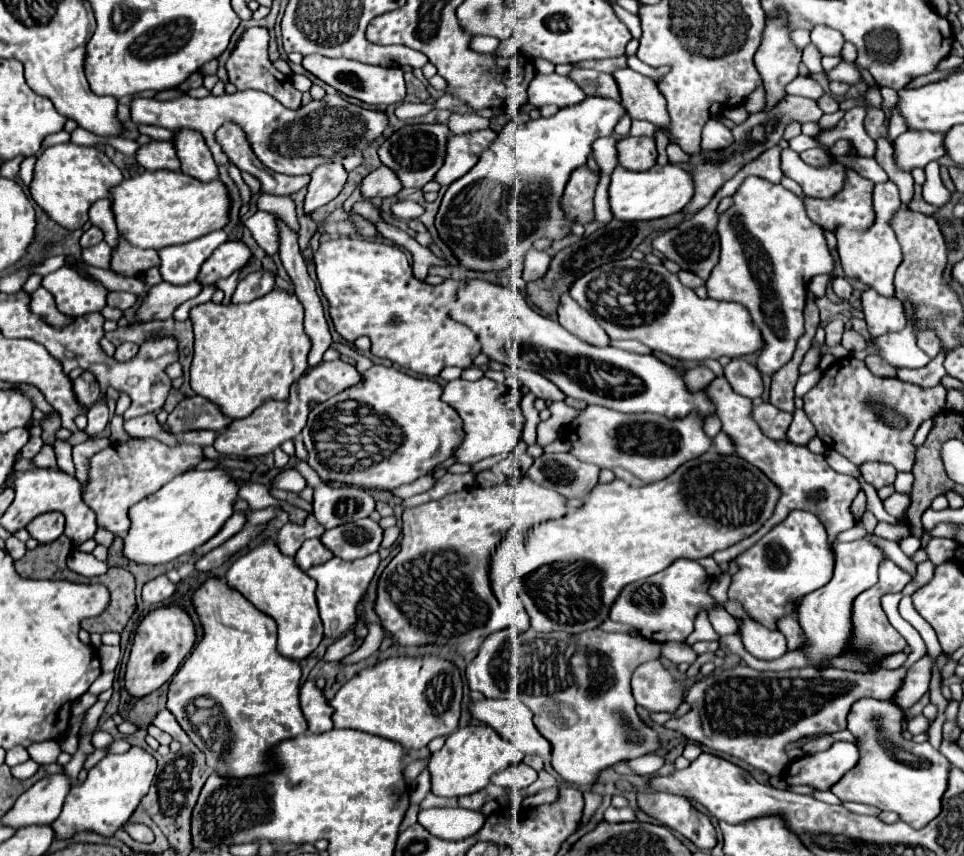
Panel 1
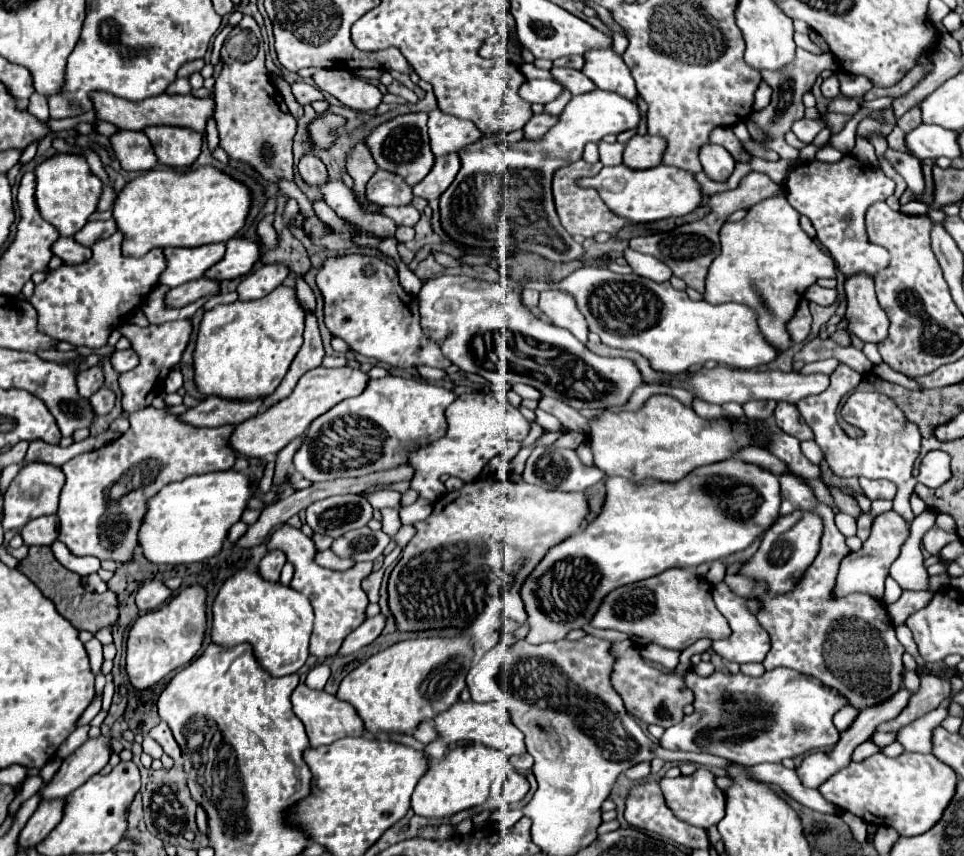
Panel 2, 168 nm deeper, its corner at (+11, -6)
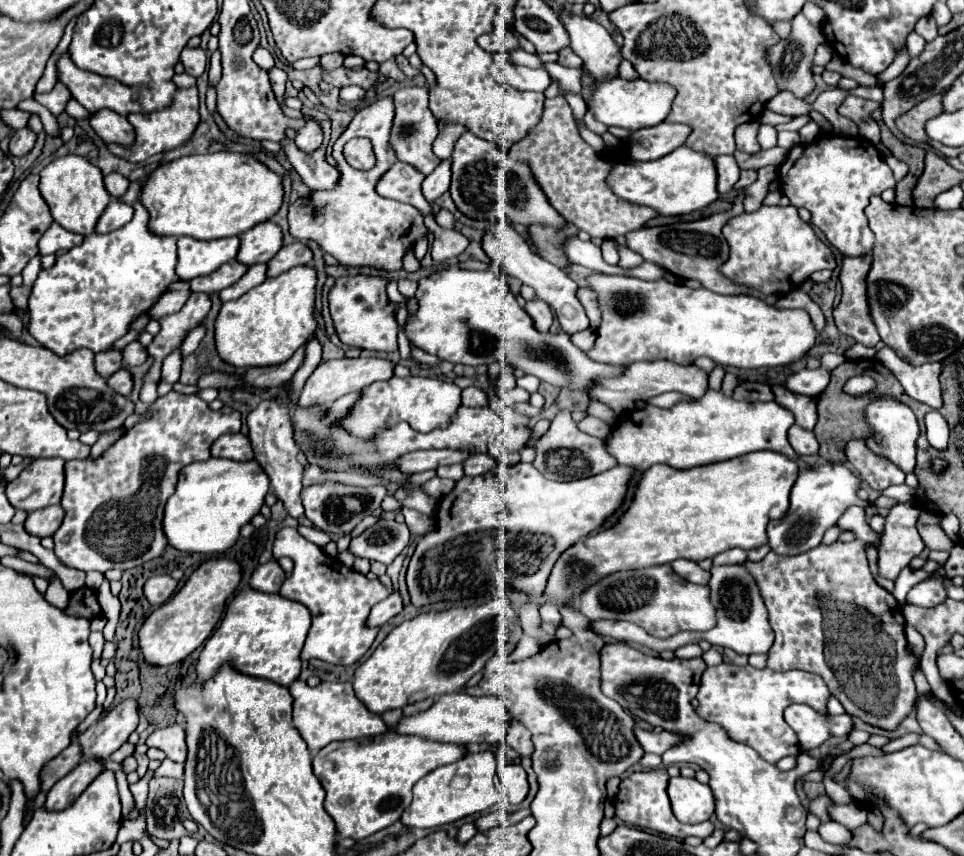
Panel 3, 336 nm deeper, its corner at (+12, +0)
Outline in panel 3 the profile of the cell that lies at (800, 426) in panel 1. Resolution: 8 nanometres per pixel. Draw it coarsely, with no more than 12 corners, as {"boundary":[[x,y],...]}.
{"boundary":[[772,386],[776,402],[794,414],[800,428],[814,430],[812,398]]}

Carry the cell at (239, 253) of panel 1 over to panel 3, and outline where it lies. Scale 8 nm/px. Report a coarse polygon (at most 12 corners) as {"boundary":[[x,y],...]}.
{"boundary":[[260,222],[240,234],[236,262],[252,266],[282,248],[282,230]]}

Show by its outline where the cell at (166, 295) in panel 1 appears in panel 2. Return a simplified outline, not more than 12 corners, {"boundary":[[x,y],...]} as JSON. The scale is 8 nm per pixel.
{"boundary":[[199,278],[171,288],[167,306],[181,308],[217,296],[221,282]]}

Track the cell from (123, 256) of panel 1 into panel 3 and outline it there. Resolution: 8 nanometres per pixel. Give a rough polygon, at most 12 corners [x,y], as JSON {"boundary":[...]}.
{"boundary":[[148,212],[40,270],[30,332],[104,352],[178,280]]}

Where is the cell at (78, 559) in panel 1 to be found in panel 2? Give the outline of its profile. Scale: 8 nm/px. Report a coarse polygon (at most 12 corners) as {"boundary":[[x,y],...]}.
{"boundary":[[97,574],[83,578],[89,592],[105,592],[105,584]]}

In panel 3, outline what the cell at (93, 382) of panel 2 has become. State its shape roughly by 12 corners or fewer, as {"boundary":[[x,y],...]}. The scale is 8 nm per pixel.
{"boundary":[[120,350],[96,354],[98,376],[112,376],[122,368]]}

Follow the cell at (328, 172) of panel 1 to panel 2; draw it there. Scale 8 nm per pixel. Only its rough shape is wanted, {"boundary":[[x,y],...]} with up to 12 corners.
{"boundary":[[313,152],[301,156],[297,170],[307,184],[319,186],[327,168]]}

